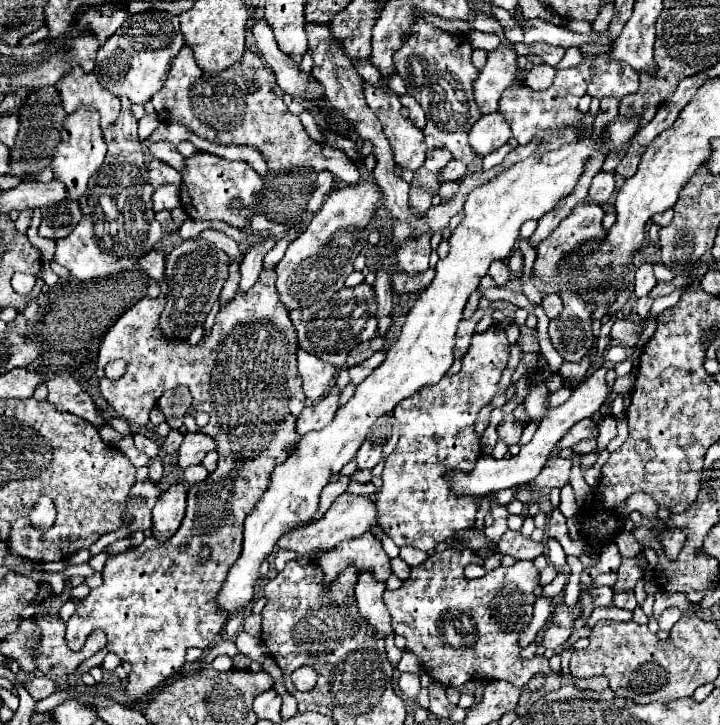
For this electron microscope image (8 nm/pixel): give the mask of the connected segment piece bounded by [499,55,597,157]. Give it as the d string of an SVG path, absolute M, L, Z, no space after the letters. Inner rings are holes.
M589 55L573 69L559 69L557 79L545 91L535 91L529 85L511 85L503 91L503 95L499 99L499 113L511 127L511 133L519 145L529 143L533 139L533 135L539 137L535 157L543 157L549 151L557 151L557 149L577 141L581 137L581 131L585 131L585 127L581 123L583 113L577 109L577 103L587 91L595 57L597 55Z

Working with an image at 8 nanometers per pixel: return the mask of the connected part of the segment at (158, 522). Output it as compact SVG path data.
M173 485L159 495L157 505L153 507L153 539L167 541L179 529L185 515L185 499L187 491L183 485Z

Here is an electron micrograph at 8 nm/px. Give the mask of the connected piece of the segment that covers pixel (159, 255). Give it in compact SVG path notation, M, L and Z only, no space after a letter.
M153 251L153 253L147 253L145 257L141 257L139 261L141 269L155 281L161 281L163 279L163 265L165 265L165 253L163 251Z

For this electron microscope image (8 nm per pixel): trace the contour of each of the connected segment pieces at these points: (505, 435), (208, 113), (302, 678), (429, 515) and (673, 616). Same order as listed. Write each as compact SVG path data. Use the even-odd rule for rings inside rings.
M507 415L507 417L503 417L503 421L497 425L499 439L501 439L507 447L511 447L511 445L519 443L519 437L521 437L521 429L523 429L523 427L525 427L525 425L517 425L517 421L513 421L513 417Z
M185 45L179 51L179 55L173 59L167 81L151 97L151 103L155 105L155 111L157 111L161 121L179 123L201 139L207 139L211 143L221 143L221 145L233 143L233 145L253 145L253 147L257 147L261 151L261 155L265 157L271 171L289 171L289 169L295 169L295 167L305 167L309 171L319 173L321 169L327 169L347 185L357 185L357 181L361 179L359 167L347 157L345 151L331 147L331 145L315 143L307 135L305 127L301 125L301 119L297 115L293 115L287 109L287 105L283 103L283 91L275 83L273 71L265 65L265 61L257 53L247 51L235 65L231 65L229 69L225 69L221 73L205 73L197 67L197 63L193 61L193 51Z
M303 666L291 674L291 679L297 690L305 692L315 686L317 673L312 667Z
M491 325L487 331L473 335L459 373L445 375L437 385L421 387L415 395L403 399L395 407L399 443L389 455L389 459L385 459L385 469L381 475L383 487L377 497L377 523L395 541L395 545L409 545L421 551L431 551L437 543L475 523L477 507L473 497L453 497L453 493L449 493L449 487L443 481L443 473L445 469L449 469L449 465L453 465L453 469L473 469L479 457L479 441L473 441L473 421L479 413L479 407L487 405L491 397L499 393L497 383L503 369L508 365L509 356L510 346L505 331L497 325Z
M669 607L669 609L665 609L663 613L661 613L661 617L658 619L658 624L663 631L669 631L677 621L679 621L679 617L682 616L681 611L679 609L673 609L673 607Z

